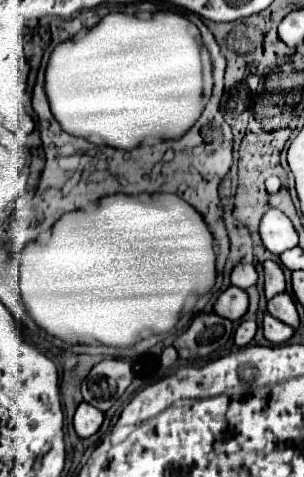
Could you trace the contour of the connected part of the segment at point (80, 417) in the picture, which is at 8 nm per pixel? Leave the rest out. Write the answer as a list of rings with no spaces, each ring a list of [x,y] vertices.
[[[81,402],[75,410],[75,416],[73,416],[73,428],[77,432],[79,438],[89,438],[91,434],[95,434],[99,430],[103,422],[103,412],[93,408],[91,404],[87,402]]]

